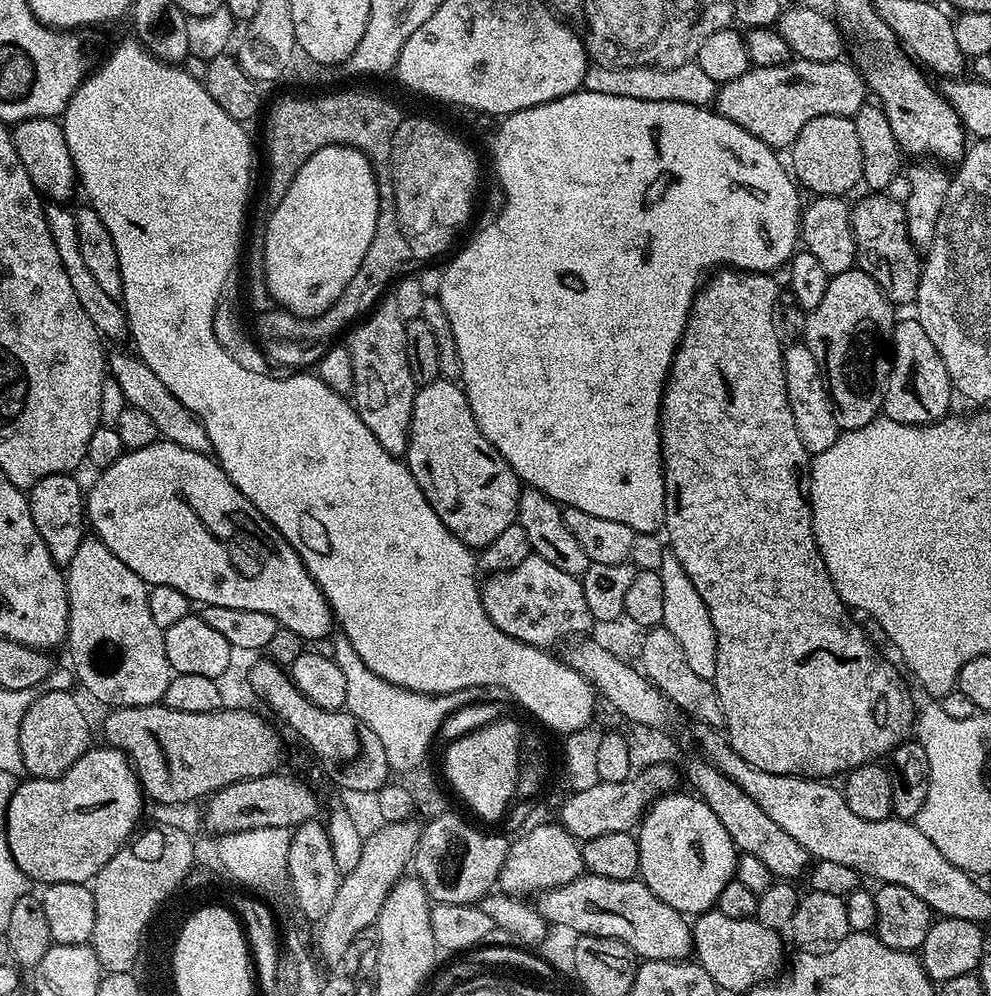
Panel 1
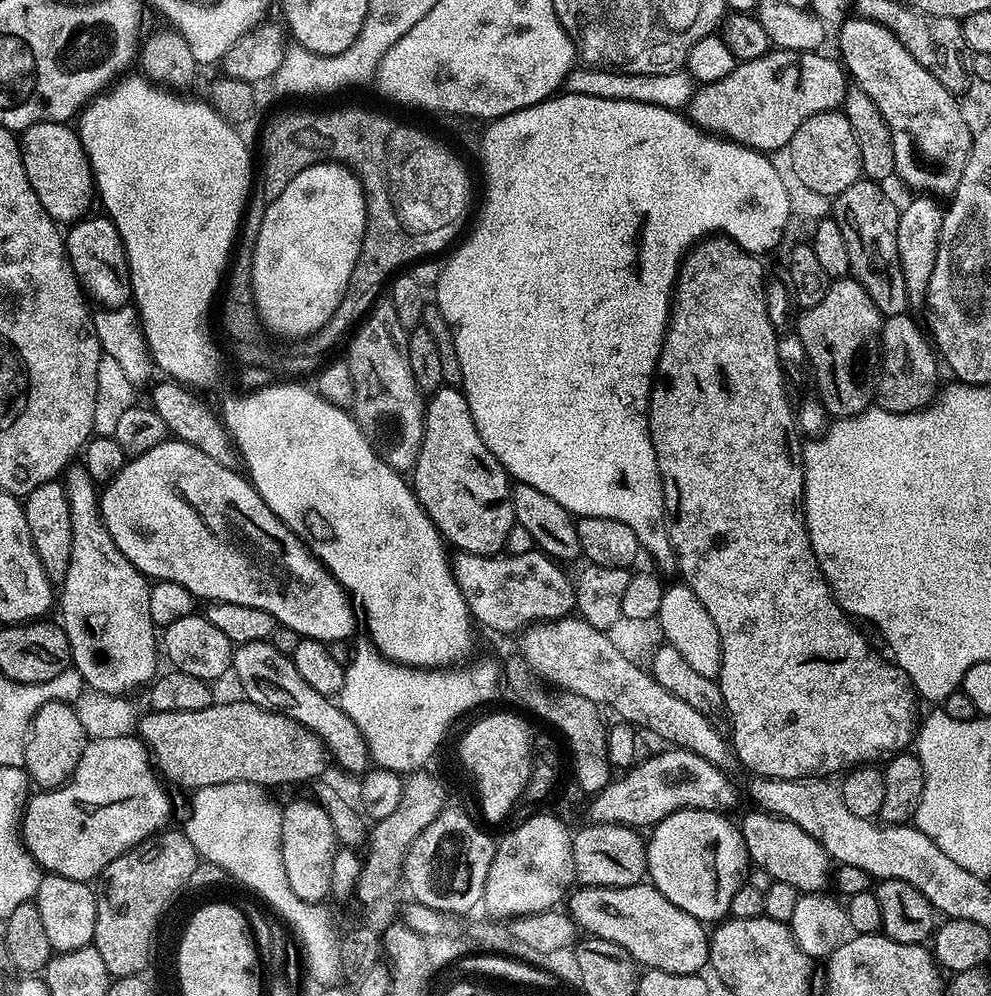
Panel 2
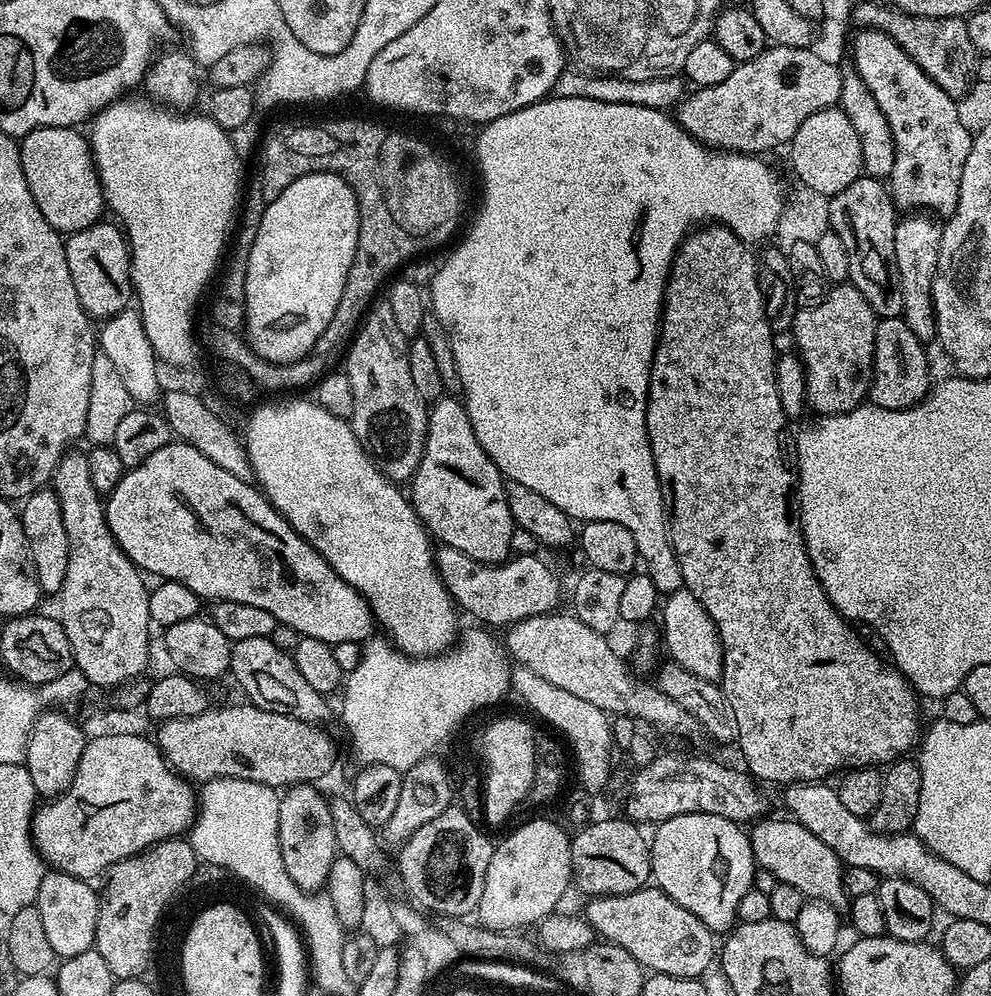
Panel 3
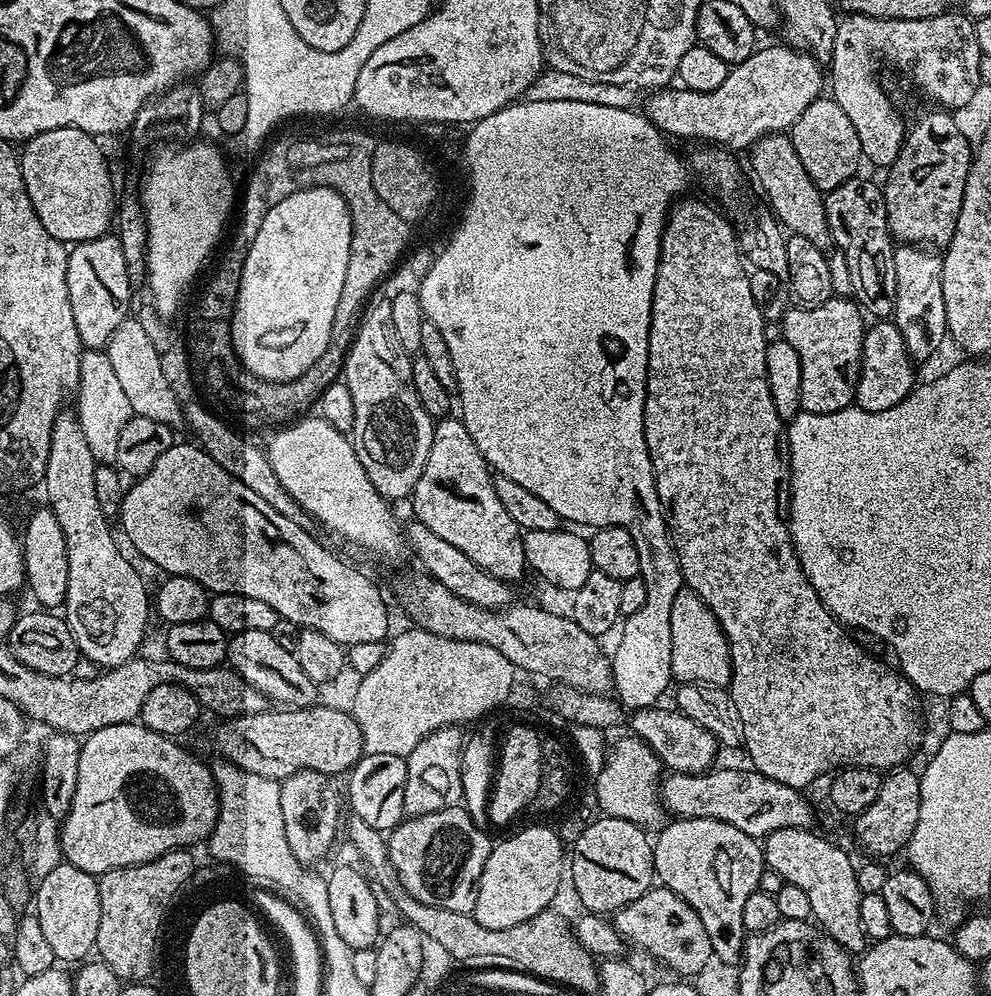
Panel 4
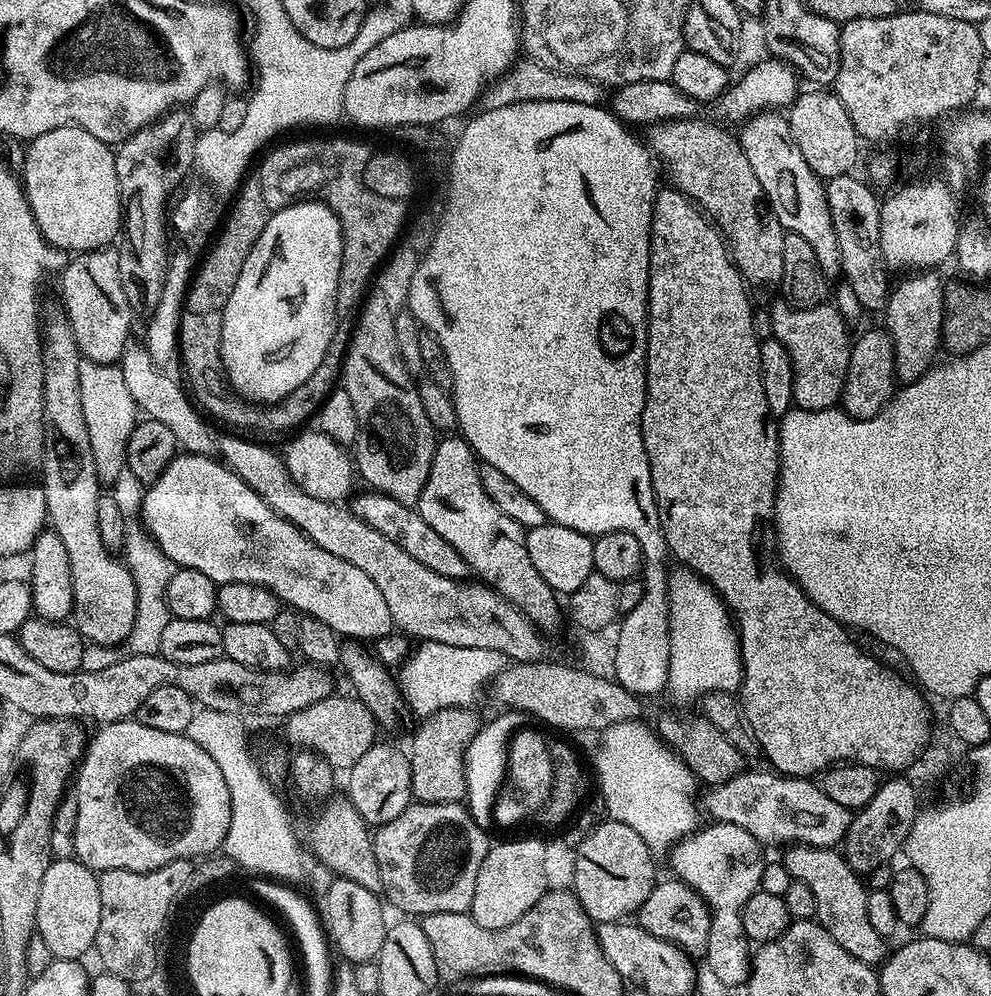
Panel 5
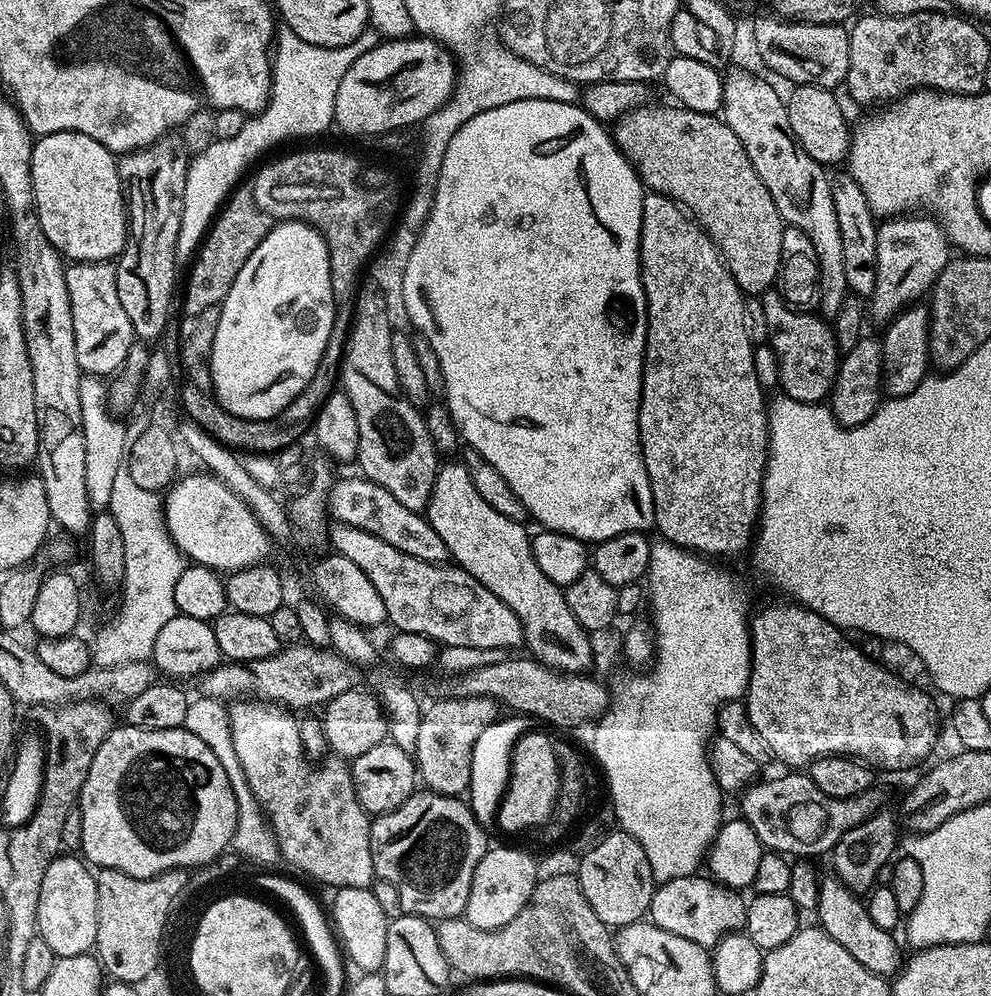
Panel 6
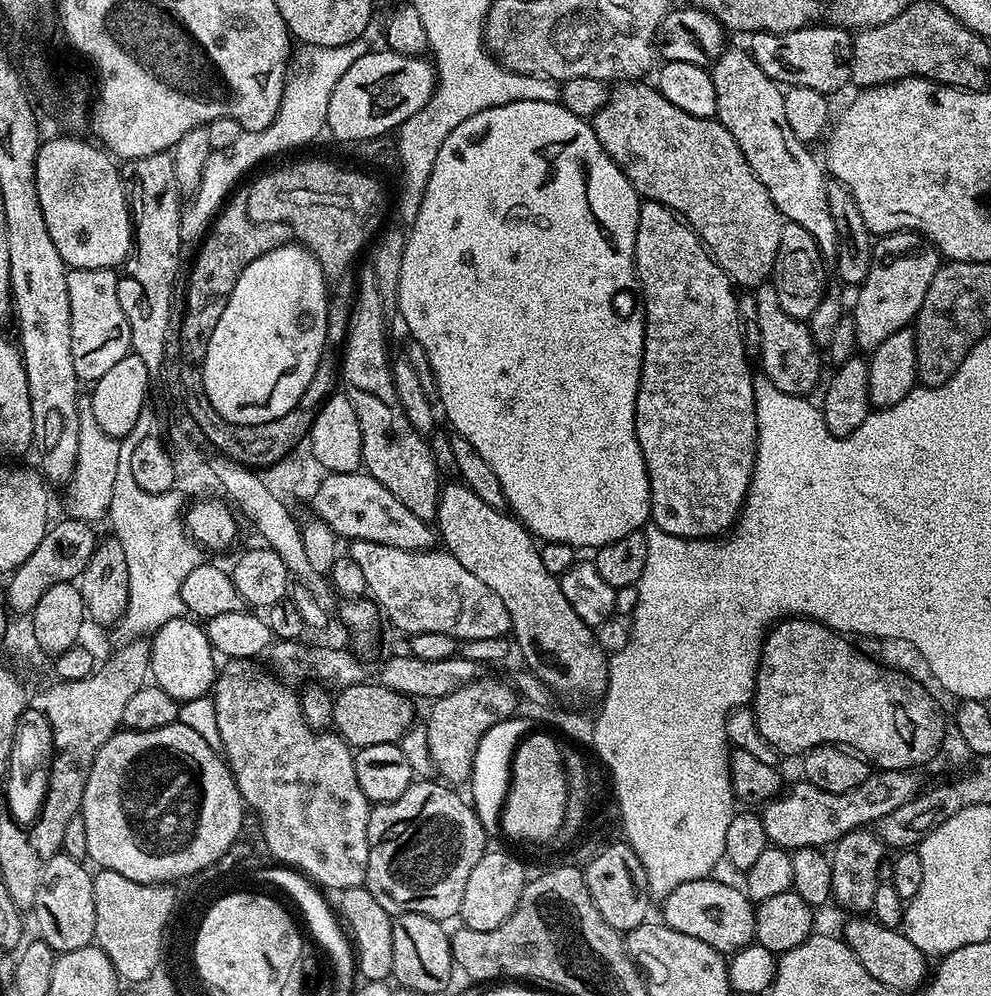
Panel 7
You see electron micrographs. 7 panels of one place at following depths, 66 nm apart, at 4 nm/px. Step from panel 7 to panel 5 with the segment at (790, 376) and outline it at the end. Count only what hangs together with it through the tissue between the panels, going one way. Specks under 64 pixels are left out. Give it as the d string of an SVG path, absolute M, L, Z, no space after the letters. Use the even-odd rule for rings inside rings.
M777 298L768 312L768 320L772 323L771 335L786 348L790 362L793 363L793 405L802 410L826 410L837 407L842 386L846 382L846 370L850 366L853 337L848 336L849 321L842 318L835 303L825 302L815 304L812 308L794 308L787 300Z

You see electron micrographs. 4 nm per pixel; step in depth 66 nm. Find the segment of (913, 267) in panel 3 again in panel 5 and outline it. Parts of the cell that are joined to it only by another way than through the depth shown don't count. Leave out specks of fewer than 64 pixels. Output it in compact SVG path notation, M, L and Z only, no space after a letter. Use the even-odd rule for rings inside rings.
M916 270L900 285L888 293L888 305L882 313L883 327L894 346L896 378L901 385L913 384L937 363L936 351L941 351L944 332L945 285L940 285L937 273L932 270Z

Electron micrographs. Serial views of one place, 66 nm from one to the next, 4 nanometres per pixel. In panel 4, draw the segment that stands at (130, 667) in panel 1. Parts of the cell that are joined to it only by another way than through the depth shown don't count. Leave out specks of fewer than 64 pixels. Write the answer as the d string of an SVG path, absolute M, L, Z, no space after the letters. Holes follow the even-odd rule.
M61 410L56 416L42 489L48 495L47 507L58 518L58 526L62 526L68 547L70 578L63 611L81 657L105 670L122 666L141 651L148 612L150 616L150 588L148 592L139 570L124 557L112 537L110 518L98 506L94 491L97 462L86 444L77 413L68 411Z

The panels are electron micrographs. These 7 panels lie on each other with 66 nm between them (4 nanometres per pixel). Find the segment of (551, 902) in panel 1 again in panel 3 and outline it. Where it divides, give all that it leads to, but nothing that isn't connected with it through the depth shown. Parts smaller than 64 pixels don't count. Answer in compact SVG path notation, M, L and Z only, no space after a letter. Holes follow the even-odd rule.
M645 886L630 894L594 896L582 915L597 937L622 946L649 973L691 980L703 977L718 956L718 940L690 910L678 906L662 889Z

